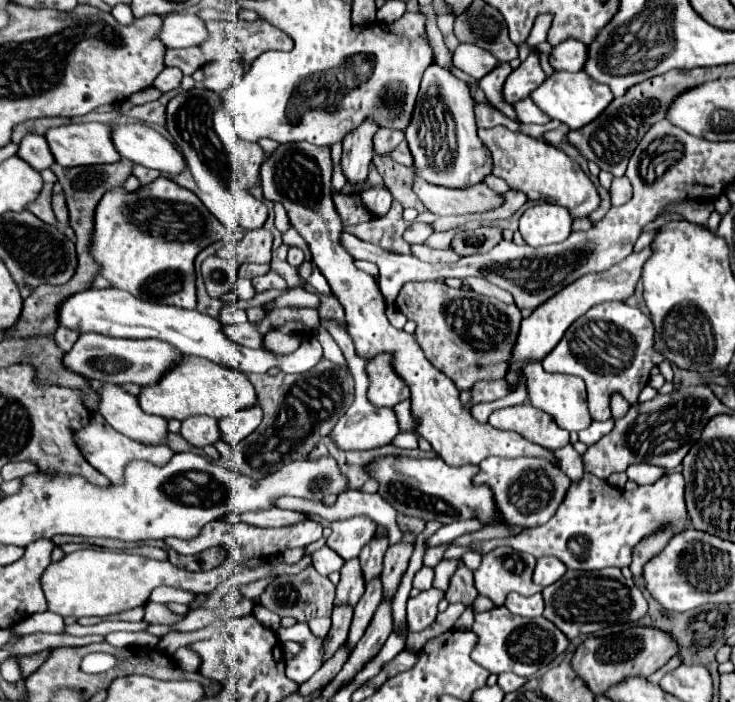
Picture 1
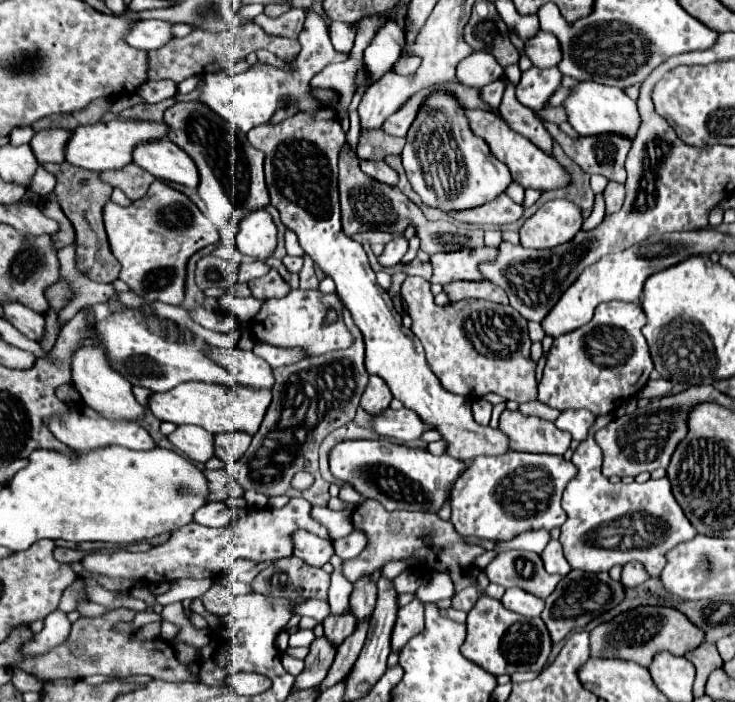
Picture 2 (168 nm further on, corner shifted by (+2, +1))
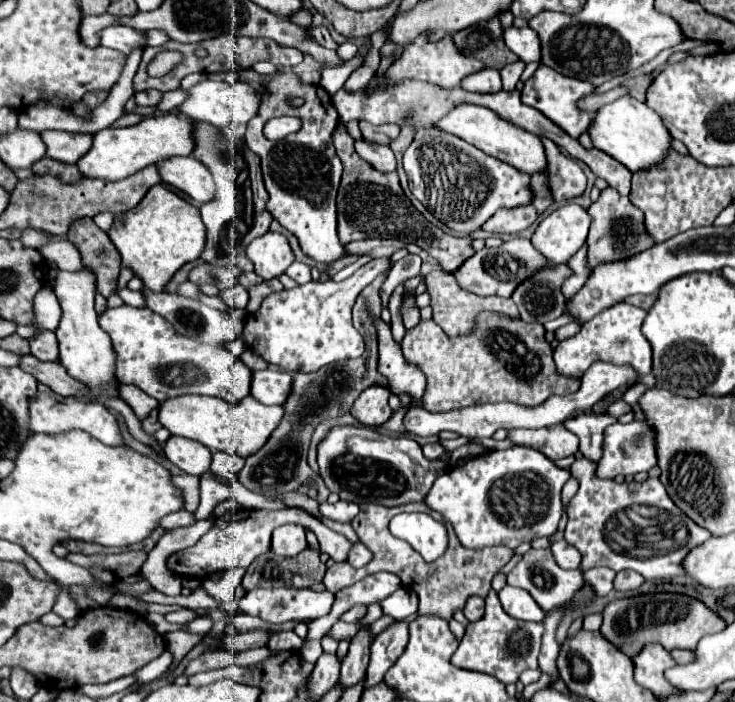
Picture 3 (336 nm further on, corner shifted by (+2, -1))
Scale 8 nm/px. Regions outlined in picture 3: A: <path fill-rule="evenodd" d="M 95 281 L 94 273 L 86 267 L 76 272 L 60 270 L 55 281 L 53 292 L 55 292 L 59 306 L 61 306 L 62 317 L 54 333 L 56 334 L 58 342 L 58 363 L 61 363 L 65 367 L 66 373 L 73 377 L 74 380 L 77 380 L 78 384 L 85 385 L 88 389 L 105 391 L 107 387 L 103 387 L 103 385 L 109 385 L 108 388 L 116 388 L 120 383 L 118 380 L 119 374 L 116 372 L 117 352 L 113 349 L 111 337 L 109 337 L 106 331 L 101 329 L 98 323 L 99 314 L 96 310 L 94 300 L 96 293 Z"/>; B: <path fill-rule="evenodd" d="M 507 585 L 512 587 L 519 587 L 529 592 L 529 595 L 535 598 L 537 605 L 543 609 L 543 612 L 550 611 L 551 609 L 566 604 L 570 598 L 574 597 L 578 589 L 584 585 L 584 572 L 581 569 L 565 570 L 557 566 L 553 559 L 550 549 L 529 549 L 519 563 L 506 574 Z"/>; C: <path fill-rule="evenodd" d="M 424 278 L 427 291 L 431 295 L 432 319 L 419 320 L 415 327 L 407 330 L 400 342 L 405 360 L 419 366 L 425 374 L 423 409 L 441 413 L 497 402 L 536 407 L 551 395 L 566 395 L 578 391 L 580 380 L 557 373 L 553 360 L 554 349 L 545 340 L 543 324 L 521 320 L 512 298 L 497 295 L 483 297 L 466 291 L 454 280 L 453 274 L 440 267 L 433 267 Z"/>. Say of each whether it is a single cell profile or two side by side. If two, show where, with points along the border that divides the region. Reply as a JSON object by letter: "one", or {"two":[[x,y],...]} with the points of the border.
{"A":"one","B":"one","C":{"two":[[518,316],[484,309],[475,317],[468,332],[456,336],[450,336],[432,317]]}}

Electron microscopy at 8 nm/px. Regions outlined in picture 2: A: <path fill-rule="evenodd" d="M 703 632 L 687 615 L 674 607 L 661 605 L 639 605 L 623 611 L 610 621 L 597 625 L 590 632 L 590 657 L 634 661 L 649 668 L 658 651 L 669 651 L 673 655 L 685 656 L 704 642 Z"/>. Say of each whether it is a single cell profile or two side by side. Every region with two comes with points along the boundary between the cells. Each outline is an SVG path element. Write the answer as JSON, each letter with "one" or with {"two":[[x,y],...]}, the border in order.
{"A":"one"}

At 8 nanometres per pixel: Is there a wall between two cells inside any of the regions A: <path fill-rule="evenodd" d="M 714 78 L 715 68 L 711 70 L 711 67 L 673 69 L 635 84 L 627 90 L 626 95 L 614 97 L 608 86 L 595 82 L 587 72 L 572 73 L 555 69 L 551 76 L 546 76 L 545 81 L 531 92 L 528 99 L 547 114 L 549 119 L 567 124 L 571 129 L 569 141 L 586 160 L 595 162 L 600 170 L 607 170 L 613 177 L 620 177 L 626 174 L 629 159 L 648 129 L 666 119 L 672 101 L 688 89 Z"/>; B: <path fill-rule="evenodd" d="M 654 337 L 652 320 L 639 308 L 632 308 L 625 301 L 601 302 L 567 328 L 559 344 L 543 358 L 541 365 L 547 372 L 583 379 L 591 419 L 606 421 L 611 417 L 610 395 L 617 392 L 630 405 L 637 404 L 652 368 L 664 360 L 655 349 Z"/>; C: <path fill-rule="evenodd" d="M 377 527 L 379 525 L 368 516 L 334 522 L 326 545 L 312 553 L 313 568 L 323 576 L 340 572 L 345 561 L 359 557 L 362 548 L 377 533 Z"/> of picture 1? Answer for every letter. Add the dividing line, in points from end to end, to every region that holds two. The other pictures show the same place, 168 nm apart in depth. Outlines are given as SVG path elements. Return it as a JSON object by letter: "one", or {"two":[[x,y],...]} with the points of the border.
{"A":{"two":[[614,97],[595,119],[571,131]]},"B":"one","C":{"two":[[326,545],[336,553],[345,560]]}}

